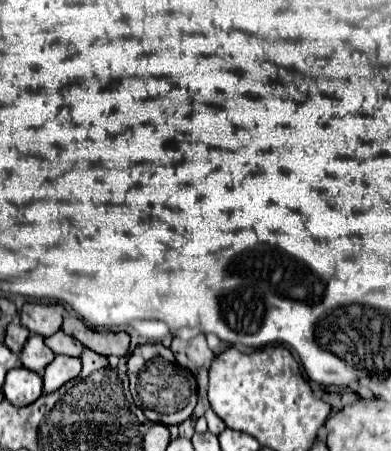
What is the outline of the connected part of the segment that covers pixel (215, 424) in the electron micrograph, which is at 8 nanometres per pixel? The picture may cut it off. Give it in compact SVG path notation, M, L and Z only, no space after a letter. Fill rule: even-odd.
M207 409L205 411L205 419L207 419L207 425L209 425L209 431L213 433L213 435L219 435L223 429L225 429L225 423L211 411L211 409Z

